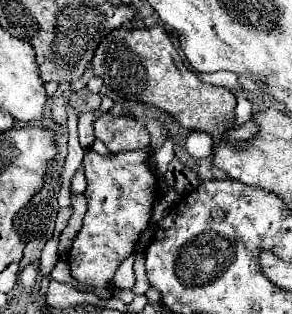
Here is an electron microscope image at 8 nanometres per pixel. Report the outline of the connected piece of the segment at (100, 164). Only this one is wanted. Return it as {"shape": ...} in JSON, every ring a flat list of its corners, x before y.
{"shape":[[93,149,85,151,85,197,89,207,83,217,83,227,75,235,69,249,71,275,83,285,109,287,117,267,129,255,133,255,139,235,147,229,147,221,159,193,159,185,151,171,147,151,149,149,125,151,119,155,99,155]]}

